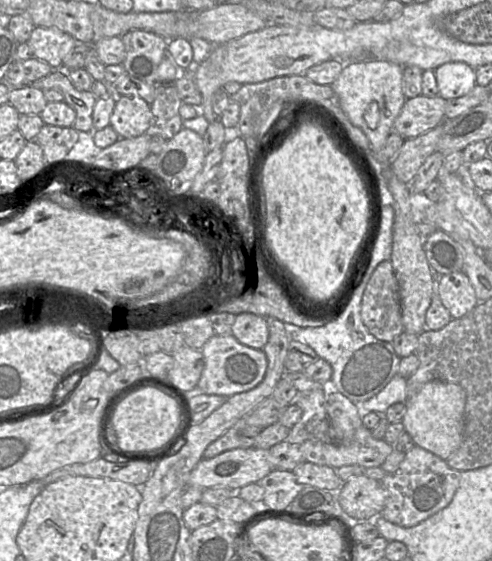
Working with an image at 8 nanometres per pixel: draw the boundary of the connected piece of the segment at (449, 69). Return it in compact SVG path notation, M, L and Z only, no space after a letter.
M451 62L439 66L434 71L438 95L448 101L468 94L476 86L475 70L463 62Z

